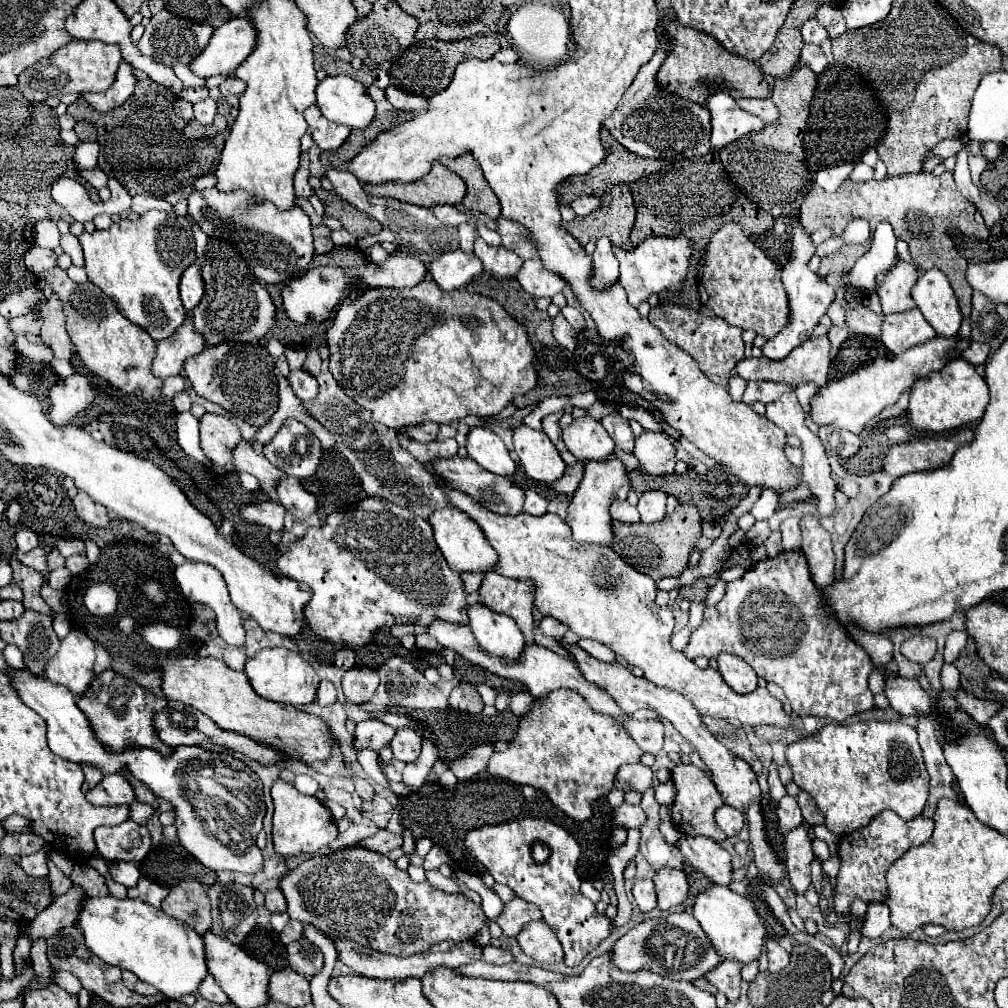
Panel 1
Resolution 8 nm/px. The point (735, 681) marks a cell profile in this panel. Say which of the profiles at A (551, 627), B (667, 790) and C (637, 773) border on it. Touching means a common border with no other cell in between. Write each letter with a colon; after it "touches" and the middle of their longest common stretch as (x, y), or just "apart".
A: apart
B: apart
C: apart

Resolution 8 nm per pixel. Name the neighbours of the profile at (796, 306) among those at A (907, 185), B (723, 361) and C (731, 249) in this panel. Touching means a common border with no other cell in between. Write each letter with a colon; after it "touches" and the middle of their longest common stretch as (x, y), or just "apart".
A: touches (802, 224)
B: apart
C: touches (788, 304)

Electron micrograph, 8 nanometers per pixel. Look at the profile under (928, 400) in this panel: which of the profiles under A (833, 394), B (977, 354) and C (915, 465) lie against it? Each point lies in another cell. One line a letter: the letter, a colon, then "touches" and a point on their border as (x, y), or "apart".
A: touches (927, 374)
B: touches (967, 361)
C: touches (955, 430)

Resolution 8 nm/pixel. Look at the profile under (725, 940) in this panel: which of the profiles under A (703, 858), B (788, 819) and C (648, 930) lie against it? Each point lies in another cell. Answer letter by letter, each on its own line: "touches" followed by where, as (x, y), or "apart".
A: touches (720, 884)
B: apart
C: touches (707, 935)

